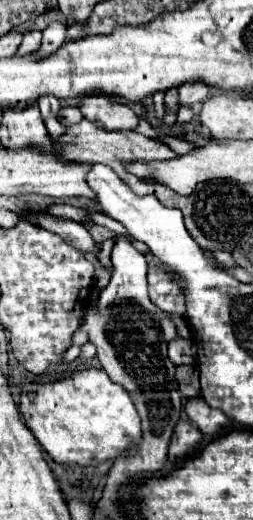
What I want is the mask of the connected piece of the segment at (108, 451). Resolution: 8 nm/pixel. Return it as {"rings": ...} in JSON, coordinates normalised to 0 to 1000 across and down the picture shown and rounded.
{"rings":[[[332,708],[300,712],[285,723],[206,731],[206,735],[111,735],[79,754],[79,804],[142,838],[150,854],[206,877],[213,888],[237,892],[316,892],[316,896],[379,896],[419,885],[458,885],[482,869],[498,869],[522,854],[553,850],[553,804],[545,792],[490,746],[451,738],[427,719],[395,708]]]}

